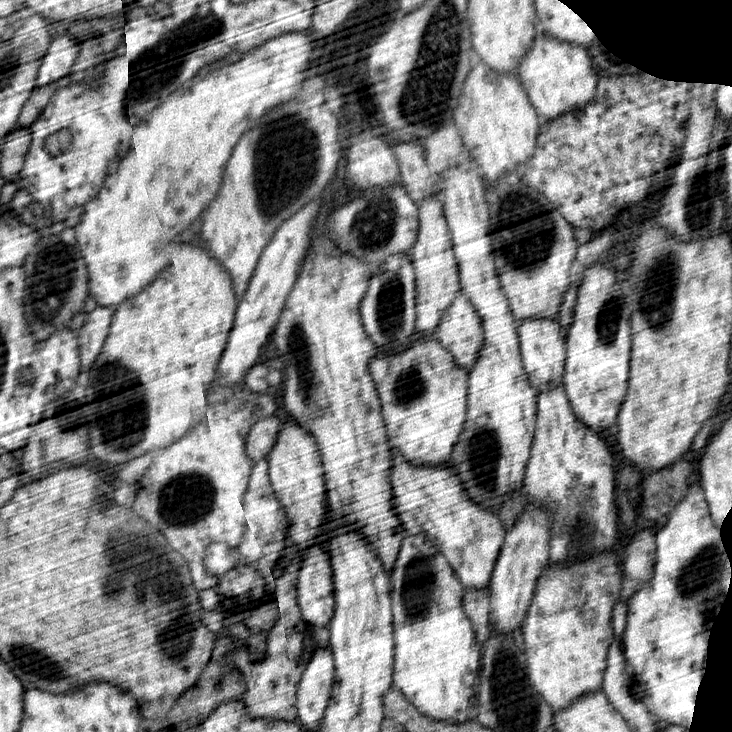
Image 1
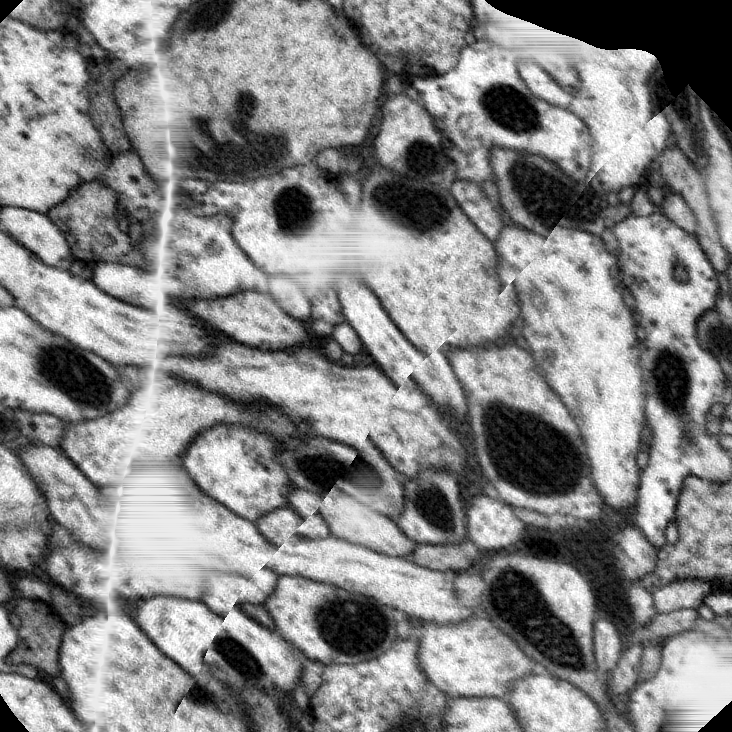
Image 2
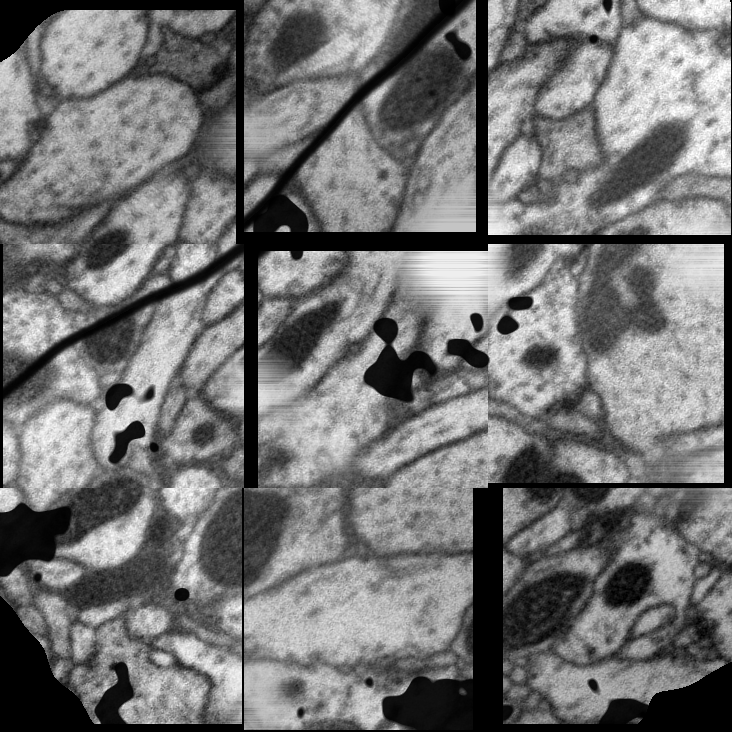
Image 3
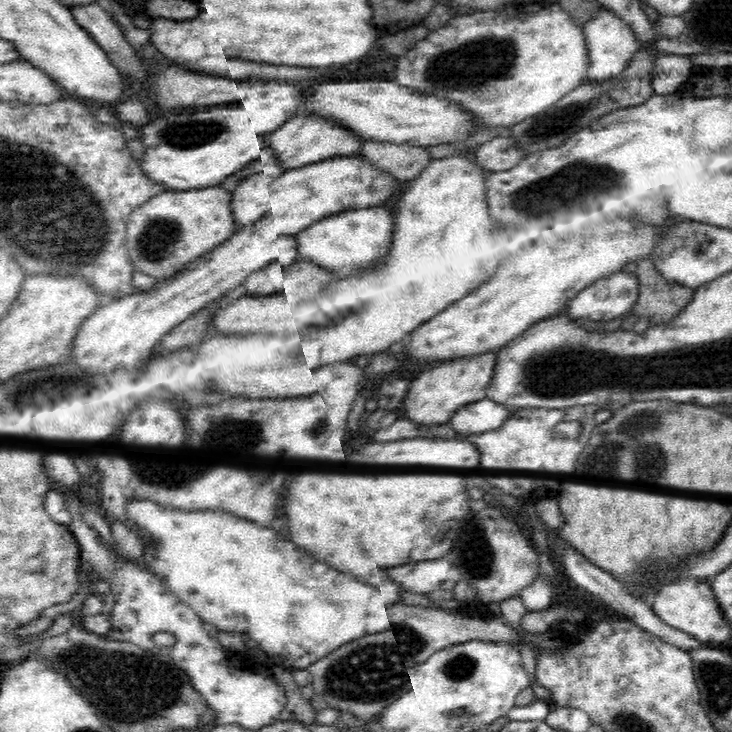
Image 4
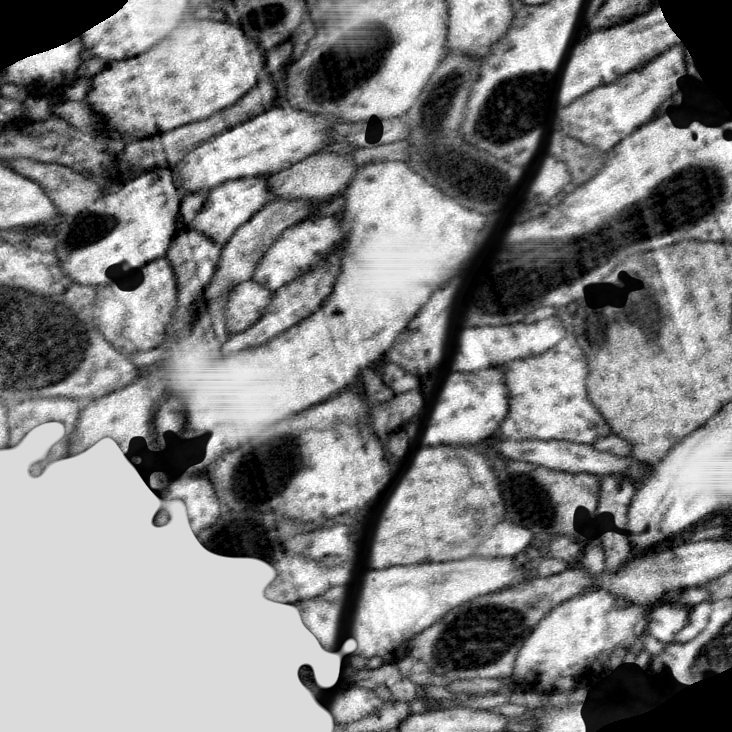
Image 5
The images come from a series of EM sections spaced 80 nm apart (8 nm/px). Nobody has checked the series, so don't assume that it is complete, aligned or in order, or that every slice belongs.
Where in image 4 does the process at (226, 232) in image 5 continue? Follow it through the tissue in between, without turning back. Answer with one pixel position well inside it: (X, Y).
(307, 139)

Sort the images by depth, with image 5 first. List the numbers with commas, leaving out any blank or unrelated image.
5, 4, 3, 2, 1

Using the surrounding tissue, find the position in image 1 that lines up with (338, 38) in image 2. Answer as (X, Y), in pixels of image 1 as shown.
(12, 550)

